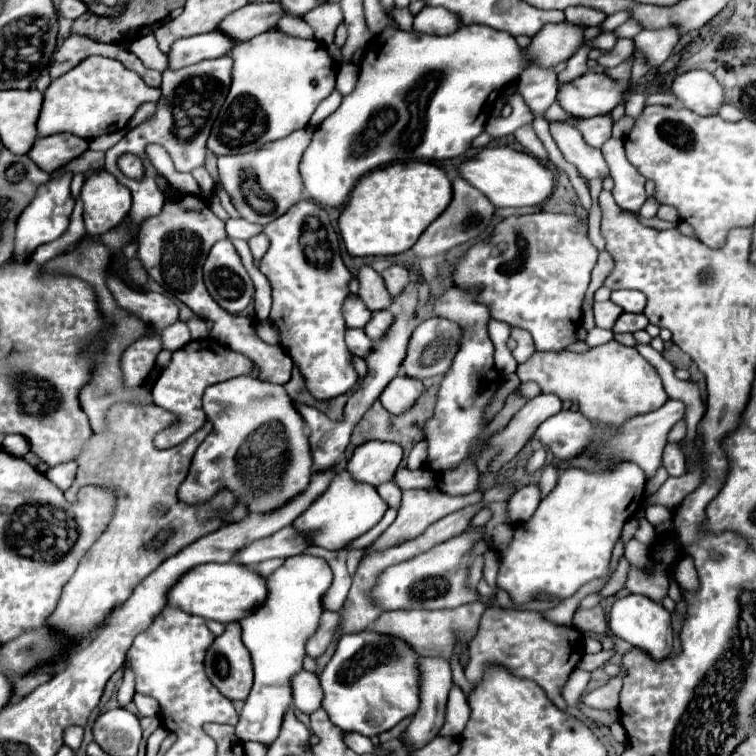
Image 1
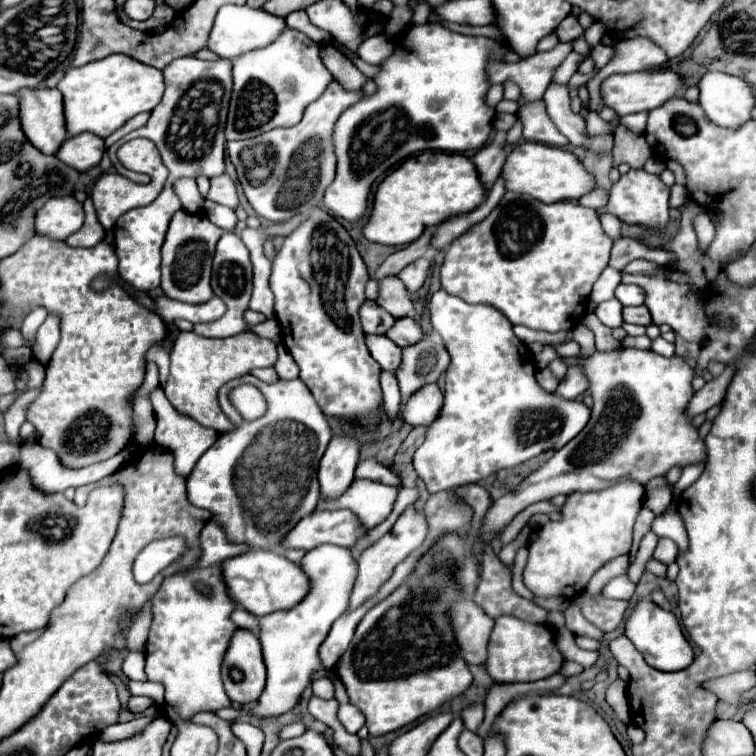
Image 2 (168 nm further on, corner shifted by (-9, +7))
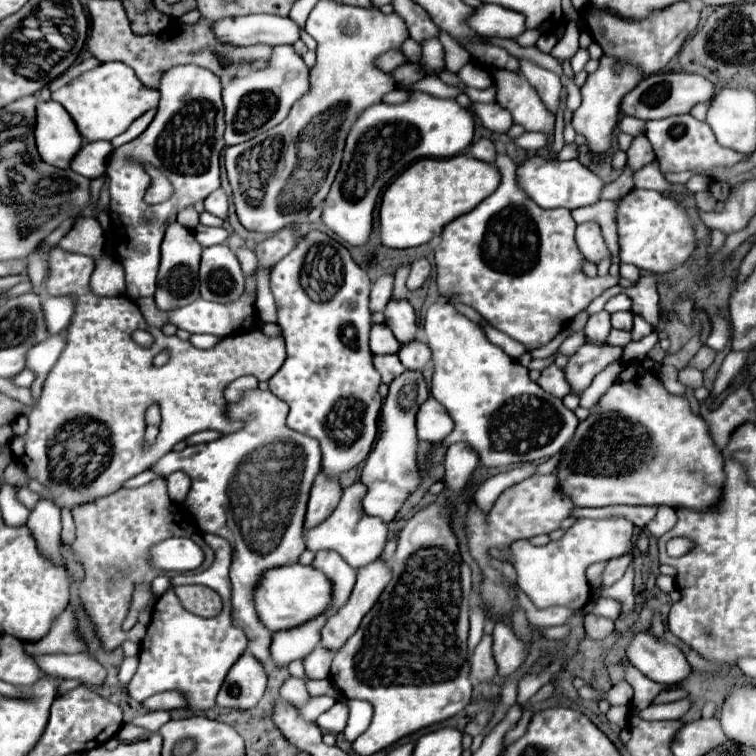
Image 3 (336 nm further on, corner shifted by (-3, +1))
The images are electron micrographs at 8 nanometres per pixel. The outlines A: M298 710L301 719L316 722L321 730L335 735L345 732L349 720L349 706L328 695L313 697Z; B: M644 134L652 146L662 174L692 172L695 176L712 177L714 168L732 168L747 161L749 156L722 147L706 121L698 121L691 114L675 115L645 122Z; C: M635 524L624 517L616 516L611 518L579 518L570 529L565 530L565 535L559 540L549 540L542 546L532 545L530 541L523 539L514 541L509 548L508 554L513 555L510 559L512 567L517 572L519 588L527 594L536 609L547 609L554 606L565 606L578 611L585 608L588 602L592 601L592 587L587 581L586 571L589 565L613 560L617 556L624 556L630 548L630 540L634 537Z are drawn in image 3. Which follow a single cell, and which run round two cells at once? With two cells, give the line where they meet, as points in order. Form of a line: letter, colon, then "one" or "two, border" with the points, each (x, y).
A: two, border (336, 700), (325, 710), (316, 721)
B: one
C: one

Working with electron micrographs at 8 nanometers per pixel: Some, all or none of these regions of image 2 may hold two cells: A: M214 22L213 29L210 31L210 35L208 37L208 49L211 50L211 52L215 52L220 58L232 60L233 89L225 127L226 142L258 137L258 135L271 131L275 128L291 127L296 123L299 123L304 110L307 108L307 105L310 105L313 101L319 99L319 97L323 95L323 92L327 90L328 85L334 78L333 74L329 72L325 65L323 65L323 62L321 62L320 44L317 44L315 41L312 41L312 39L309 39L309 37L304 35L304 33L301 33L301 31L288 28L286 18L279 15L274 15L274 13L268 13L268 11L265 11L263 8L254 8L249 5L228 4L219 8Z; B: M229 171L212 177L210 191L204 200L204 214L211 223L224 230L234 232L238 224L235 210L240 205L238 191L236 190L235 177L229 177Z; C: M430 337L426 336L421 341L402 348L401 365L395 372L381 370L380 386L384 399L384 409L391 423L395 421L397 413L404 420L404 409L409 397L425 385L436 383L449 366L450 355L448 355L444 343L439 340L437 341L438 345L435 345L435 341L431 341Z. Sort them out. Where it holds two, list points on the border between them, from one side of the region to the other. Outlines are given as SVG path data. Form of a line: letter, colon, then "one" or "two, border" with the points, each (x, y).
A: two, border (288, 28), (270, 43), (249, 52), (238, 54), (231, 59)
B: two, border (206, 200), (210, 199), (218, 204), (227, 206), (234, 212)
C: two, border (394, 372), (400, 395), (398, 412)

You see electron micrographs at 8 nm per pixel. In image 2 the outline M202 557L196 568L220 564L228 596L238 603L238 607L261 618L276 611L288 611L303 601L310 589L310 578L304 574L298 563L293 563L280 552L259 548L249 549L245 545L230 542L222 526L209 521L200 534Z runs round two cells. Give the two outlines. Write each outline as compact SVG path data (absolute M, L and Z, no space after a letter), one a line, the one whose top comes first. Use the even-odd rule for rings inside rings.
M214 521L207 522L203 527L200 534L200 546L202 547L202 557L196 568L223 563L226 559L238 557L249 549L245 545L236 545L234 542L230 542L222 526Z
M248 549L238 557L226 559L220 566L228 596L238 603L238 607L246 609L257 618L293 609L309 593L310 578L298 563L289 561L280 550Z

